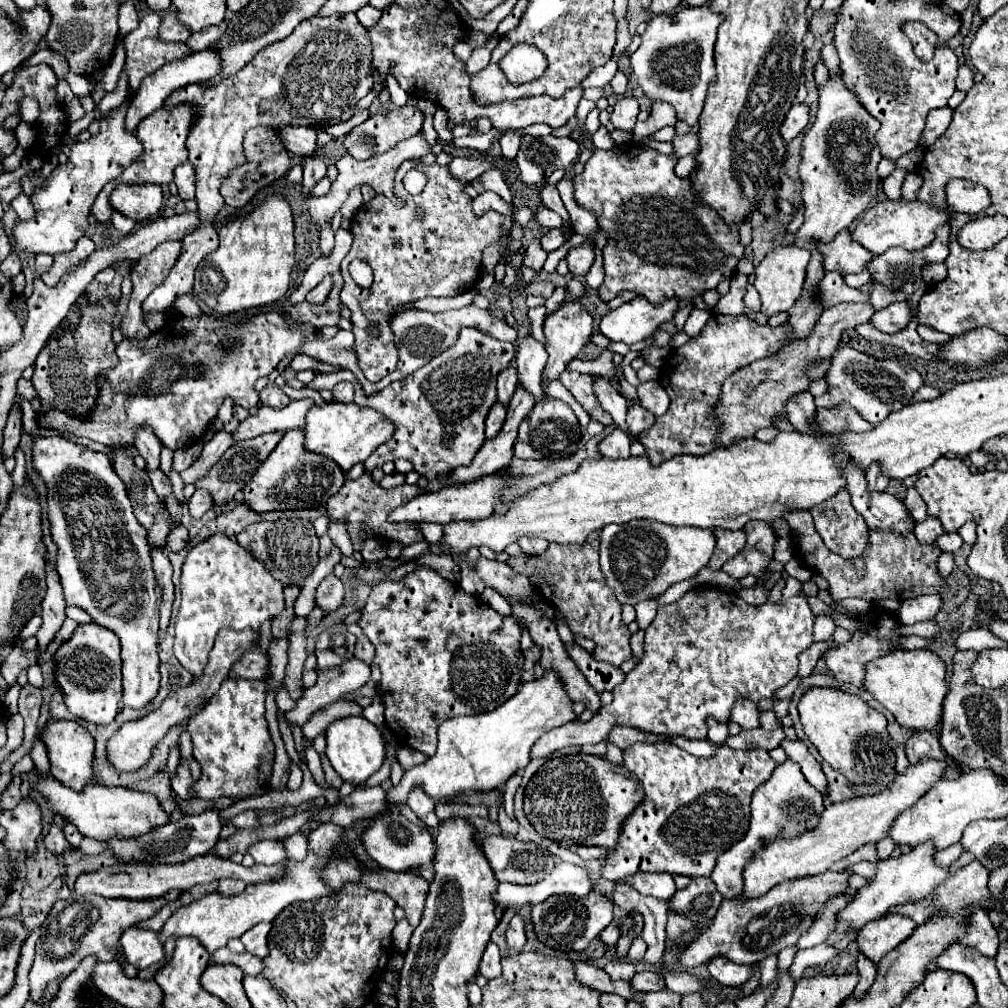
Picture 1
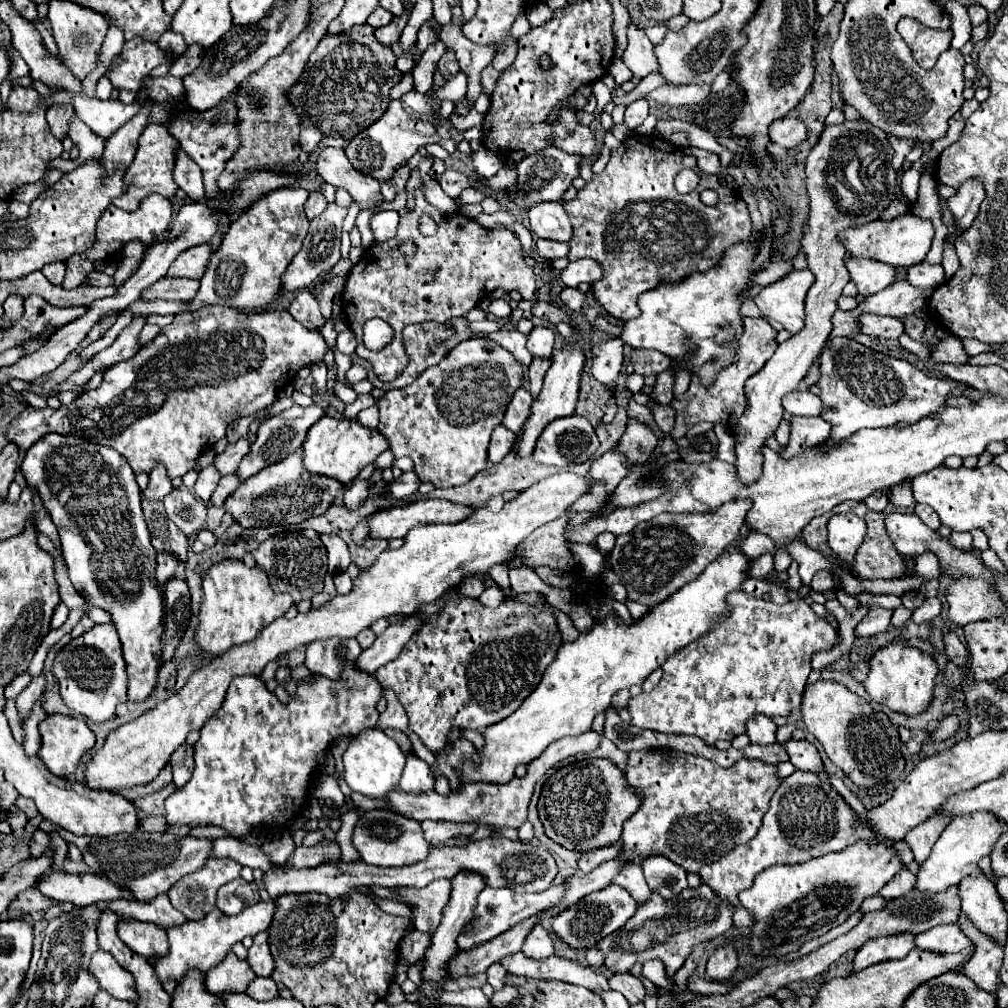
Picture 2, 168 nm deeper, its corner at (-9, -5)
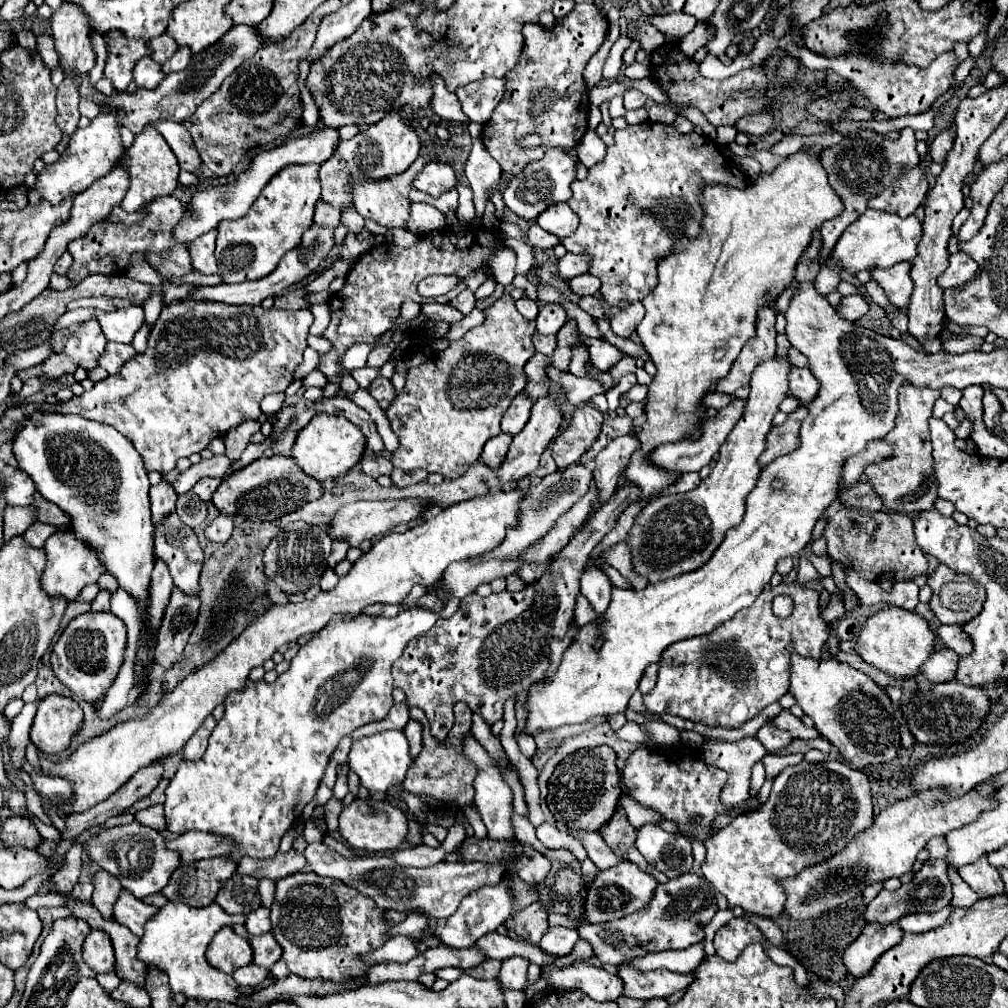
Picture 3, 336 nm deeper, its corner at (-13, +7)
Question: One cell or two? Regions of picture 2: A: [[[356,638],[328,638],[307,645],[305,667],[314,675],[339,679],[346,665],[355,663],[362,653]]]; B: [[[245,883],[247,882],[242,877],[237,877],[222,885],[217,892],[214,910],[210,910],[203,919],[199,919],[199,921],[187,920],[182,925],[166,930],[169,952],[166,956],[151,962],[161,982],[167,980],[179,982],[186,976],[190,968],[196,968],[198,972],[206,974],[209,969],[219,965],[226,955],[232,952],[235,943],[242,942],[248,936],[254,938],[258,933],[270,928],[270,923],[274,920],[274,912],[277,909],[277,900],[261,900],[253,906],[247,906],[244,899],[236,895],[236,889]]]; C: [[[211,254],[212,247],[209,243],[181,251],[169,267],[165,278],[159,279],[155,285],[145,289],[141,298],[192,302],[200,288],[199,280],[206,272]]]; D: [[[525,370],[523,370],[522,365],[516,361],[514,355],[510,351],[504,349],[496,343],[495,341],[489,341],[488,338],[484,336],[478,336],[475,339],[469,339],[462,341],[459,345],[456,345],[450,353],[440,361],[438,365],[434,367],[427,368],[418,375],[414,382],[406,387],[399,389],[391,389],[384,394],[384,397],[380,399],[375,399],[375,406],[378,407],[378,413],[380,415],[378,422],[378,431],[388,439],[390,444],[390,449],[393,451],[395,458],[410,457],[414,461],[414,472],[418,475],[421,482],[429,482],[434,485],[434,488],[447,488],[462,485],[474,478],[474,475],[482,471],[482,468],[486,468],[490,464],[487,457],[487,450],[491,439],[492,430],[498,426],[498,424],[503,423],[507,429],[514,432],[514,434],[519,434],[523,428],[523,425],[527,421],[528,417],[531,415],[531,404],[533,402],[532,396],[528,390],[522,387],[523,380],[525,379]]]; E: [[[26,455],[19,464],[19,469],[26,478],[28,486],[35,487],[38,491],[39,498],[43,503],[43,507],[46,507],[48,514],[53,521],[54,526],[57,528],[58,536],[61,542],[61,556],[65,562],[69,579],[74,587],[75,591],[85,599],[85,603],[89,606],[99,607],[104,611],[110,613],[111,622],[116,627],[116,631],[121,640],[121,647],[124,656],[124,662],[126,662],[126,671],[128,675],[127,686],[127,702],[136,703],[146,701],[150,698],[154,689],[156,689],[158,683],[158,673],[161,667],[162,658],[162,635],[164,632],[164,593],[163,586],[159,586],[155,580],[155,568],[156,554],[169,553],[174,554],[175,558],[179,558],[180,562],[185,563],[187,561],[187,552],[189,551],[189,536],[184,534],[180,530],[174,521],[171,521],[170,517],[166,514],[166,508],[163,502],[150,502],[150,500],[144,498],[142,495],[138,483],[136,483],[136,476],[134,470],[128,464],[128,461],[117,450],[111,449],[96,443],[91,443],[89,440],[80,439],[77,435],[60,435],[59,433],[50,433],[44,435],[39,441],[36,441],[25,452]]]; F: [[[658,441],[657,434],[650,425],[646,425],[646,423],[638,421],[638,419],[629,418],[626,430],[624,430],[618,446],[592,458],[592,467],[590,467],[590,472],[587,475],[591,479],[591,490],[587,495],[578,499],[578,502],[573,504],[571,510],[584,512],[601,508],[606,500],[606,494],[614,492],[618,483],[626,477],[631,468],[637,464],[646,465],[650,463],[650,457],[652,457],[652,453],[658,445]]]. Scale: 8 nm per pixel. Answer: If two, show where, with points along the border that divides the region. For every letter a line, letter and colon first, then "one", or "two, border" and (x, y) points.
A: one
B: two, border (246, 905), (236, 914), (228, 915), (215, 906)
C: two, border (165, 278), (188, 277), (198, 280)
D: two, border (521, 386), (511, 396), (505, 408), (502, 422)
E: two, border (142, 495), (140, 497), (140, 505), (143, 519), (148, 528), (151, 545), (158, 552)
F: two, border (615, 449), (622, 453), (628, 461), (635, 464)

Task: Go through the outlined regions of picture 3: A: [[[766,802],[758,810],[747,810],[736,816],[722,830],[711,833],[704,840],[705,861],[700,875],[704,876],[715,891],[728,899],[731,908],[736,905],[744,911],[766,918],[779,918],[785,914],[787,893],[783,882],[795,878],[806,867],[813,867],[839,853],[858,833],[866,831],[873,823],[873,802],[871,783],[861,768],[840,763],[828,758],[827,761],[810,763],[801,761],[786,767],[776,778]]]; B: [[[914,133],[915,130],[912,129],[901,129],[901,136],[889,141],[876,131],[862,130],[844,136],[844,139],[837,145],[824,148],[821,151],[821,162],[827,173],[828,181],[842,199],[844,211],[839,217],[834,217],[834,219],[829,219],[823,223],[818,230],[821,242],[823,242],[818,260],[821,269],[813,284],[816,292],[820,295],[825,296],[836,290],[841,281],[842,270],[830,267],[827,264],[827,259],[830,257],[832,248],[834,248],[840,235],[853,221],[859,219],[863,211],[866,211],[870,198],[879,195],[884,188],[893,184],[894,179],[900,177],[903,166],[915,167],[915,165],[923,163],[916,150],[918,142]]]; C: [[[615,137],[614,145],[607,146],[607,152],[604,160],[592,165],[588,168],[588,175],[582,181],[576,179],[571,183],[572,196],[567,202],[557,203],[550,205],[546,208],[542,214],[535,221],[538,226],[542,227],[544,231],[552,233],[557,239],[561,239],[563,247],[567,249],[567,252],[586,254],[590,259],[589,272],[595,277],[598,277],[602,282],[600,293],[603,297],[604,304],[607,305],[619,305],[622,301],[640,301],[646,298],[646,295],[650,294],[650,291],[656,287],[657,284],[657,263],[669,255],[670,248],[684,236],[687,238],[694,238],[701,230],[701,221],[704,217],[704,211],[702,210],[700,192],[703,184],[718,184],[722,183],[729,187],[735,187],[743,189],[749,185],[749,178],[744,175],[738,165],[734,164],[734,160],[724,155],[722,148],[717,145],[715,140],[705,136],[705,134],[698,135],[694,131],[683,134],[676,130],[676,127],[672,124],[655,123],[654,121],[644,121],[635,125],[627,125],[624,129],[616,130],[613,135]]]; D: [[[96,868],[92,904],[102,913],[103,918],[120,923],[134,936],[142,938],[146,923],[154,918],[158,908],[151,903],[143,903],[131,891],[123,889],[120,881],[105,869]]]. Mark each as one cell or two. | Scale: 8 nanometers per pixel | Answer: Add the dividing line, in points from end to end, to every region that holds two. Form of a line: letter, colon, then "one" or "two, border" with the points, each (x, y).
A: one
B: one
C: two, border (567, 201), (567, 205), (577, 217), (578, 223), (576, 228), (561, 240)
D: two, border (123, 889), (113, 903), (113, 919)

